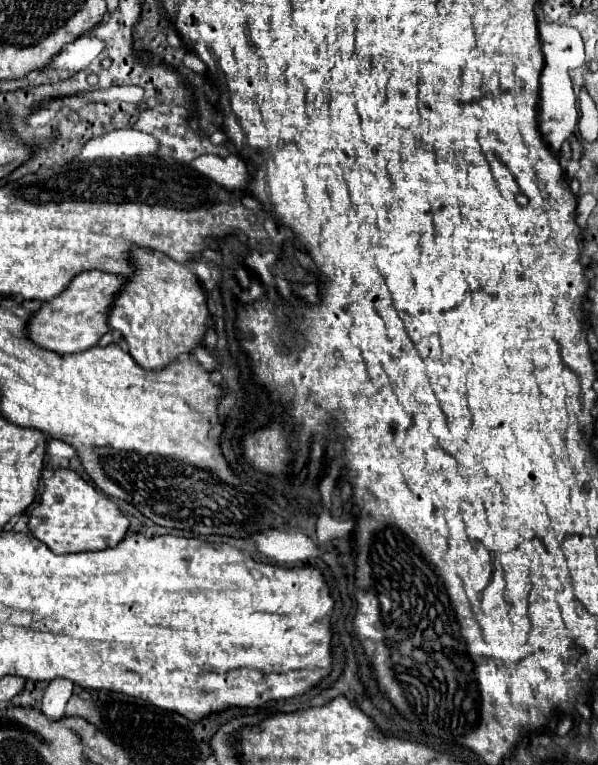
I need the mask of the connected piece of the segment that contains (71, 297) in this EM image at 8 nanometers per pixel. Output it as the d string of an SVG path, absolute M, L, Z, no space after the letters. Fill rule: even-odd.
M104 271L78 273L60 295L42 303L42 307L30 317L26 325L26 337L38 347L56 353L78 353L94 347L98 339L110 331L106 317L114 295L122 289L122 283L124 279L120 275Z

